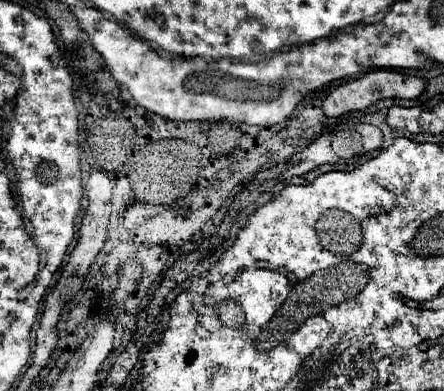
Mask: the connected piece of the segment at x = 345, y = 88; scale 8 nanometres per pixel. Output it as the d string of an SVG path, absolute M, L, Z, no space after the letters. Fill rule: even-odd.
M372 70L358 80L352 80L352 82L338 86L330 96L326 96L322 102L322 112L330 118L338 118L346 112L364 110L364 108L368 108L368 106L376 104L378 100L384 100L384 98L408 98L408 100L412 100L412 98L418 98L424 90L426 90L426 82L418 76L408 76L408 74L402 74L396 70Z

